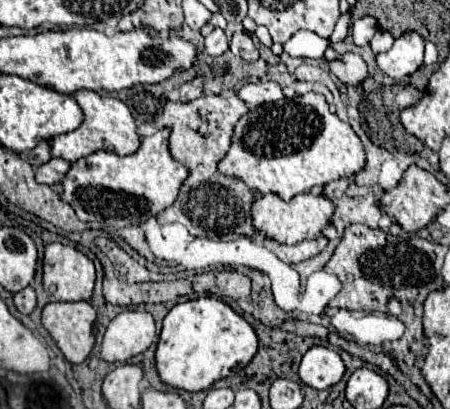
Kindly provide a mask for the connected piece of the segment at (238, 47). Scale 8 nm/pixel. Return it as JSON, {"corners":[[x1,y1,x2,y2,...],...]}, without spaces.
{"corners":[[244,31,242,33,234,33,232,35,232,41,230,41,230,51,238,57,242,57,244,61,256,61,260,55,258,55,258,47,254,45,252,37,246,35]]}

